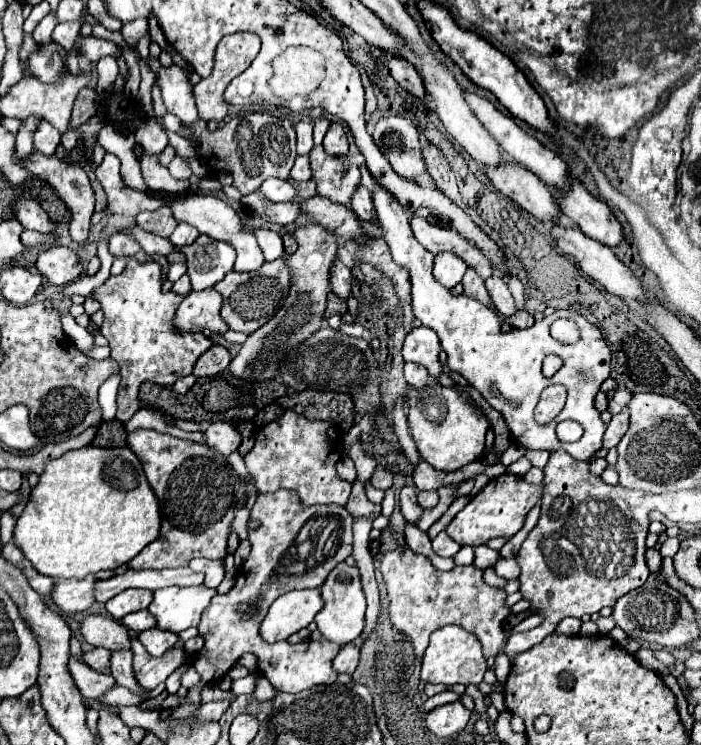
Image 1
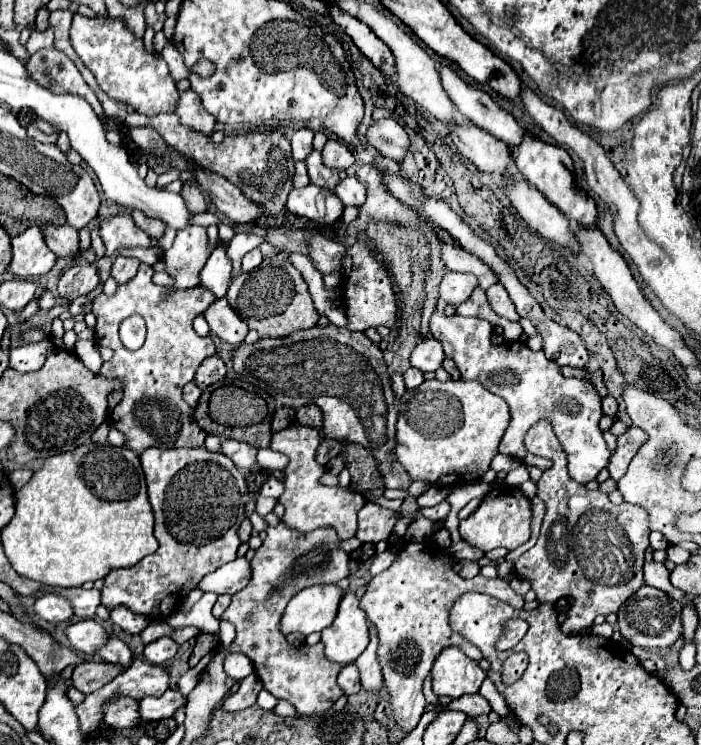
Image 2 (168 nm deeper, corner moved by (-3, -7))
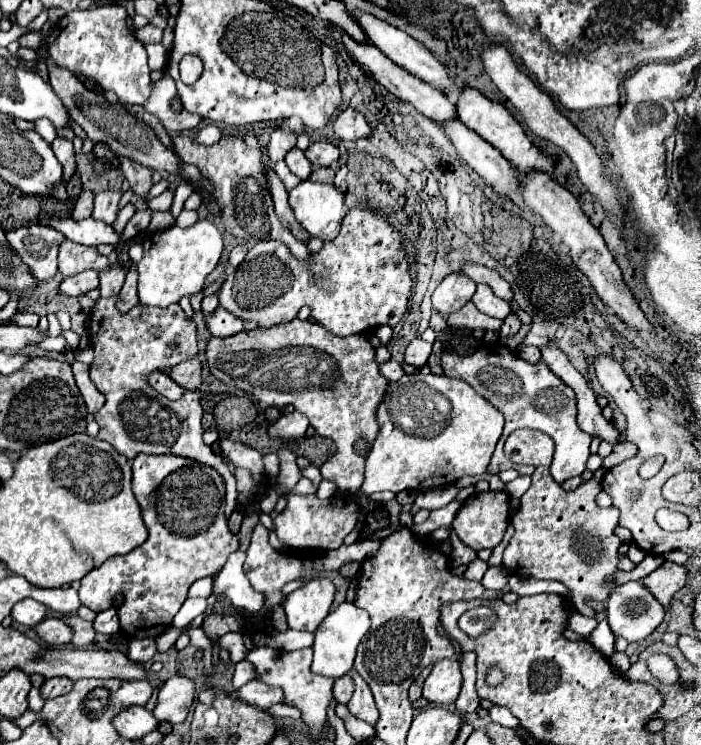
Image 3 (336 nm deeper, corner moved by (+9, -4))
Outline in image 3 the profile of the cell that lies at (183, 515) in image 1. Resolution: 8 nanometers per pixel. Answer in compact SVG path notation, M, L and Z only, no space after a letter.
M140 453L132 463L132 491L140 503L142 519L148 529L148 539L130 551L128 555L116 555L98 569L92 569L80 583L80 603L92 611L104 611L112 607L116 593L124 593L124 603L118 607L120 631L128 637L158 637L170 625L178 609L188 597L188 589L196 579L212 577L226 563L228 555L238 549L238 537L228 531L224 519L224 481L212 467L192 463L192 459L180 459L176 455L146 455Z

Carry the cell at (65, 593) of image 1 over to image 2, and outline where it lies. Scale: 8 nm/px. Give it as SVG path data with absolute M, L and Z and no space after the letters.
M44 594L42 598L36 600L36 606L34 606L36 614L48 622L64 622L62 618L72 618L74 616L74 610L72 610L72 604L68 602L68 598L64 598L62 594Z

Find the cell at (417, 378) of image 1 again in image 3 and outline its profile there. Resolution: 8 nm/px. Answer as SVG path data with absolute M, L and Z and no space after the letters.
M392 359L380 365L380 373L382 373L388 381L398 381L398 379L404 375L402 365L400 365L400 363L396 363L396 361L392 361Z

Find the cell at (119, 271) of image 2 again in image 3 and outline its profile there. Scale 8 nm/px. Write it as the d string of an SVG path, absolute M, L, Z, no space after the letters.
M114 265L110 271L100 273L100 297L114 297L120 293L124 285L126 271L118 265Z

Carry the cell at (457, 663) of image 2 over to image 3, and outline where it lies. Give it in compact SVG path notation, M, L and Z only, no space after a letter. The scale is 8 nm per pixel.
M442 659L434 665L424 683L424 697L434 705L450 705L456 701L460 687L460 663L456 659Z

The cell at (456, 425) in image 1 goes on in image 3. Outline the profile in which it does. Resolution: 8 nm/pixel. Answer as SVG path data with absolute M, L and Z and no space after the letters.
M404 375L388 383L376 409L380 431L366 457L366 479L362 493L376 491L426 491L452 485L466 475L482 475L502 435L504 417L480 399L476 391L446 375Z

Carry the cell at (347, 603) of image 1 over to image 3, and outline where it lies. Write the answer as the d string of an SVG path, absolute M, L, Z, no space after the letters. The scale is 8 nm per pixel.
M342 603L336 611L328 613L328 617L320 623L320 627L314 633L314 661L312 661L312 671L324 677L338 679L340 675L346 675L352 669L354 657L356 657L356 647L360 639L368 631L368 613L360 611L354 603Z

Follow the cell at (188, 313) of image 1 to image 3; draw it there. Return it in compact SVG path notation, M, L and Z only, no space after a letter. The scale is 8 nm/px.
M226 309L216 311L216 315L210 315L206 319L206 325L208 325L208 329L210 329L210 333L214 337L230 337L230 335L236 335L236 333L240 333L244 329L242 319L234 317Z

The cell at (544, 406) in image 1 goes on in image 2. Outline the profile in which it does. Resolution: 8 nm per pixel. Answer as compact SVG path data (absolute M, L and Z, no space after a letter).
M538 420L528 430L526 448L536 456L550 458L552 466L538 480L538 496L546 504L546 516L542 522L540 538L534 544L534 548L530 548L518 558L518 562L514 564L514 570L520 578L532 584L532 590L536 592L536 600L540 604L556 604L560 598L572 598L570 608L566 612L566 620L562 622L560 630L564 634L578 634L582 628L592 626L598 614L606 616L606 614L618 612L618 608L644 586L642 564L644 564L644 552L648 548L648 536L650 536L648 510L644 506L636 506L628 502L612 504L608 494L600 490L588 490L584 484L578 484L576 480L572 480L566 470L566 454L548 420Z

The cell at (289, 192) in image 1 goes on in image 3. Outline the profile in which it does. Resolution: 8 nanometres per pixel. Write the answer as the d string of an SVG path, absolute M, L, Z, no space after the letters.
M302 181L290 191L288 203L296 221L322 241L334 239L344 219L344 193L336 185Z

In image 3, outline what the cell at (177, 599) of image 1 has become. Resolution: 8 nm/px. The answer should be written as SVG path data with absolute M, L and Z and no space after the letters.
M200 579L190 587L190 597L210 597L212 595L212 579Z

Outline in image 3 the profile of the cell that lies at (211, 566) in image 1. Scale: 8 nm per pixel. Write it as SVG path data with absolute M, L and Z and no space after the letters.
M188 597L186 601L184 601L184 605L180 607L180 611L176 613L176 617L174 617L174 627L178 627L178 629L182 629L182 627L186 627L186 625L190 625L190 621L194 619L194 617L198 617L198 615L202 615L206 611L206 599L192 599L192 597Z

